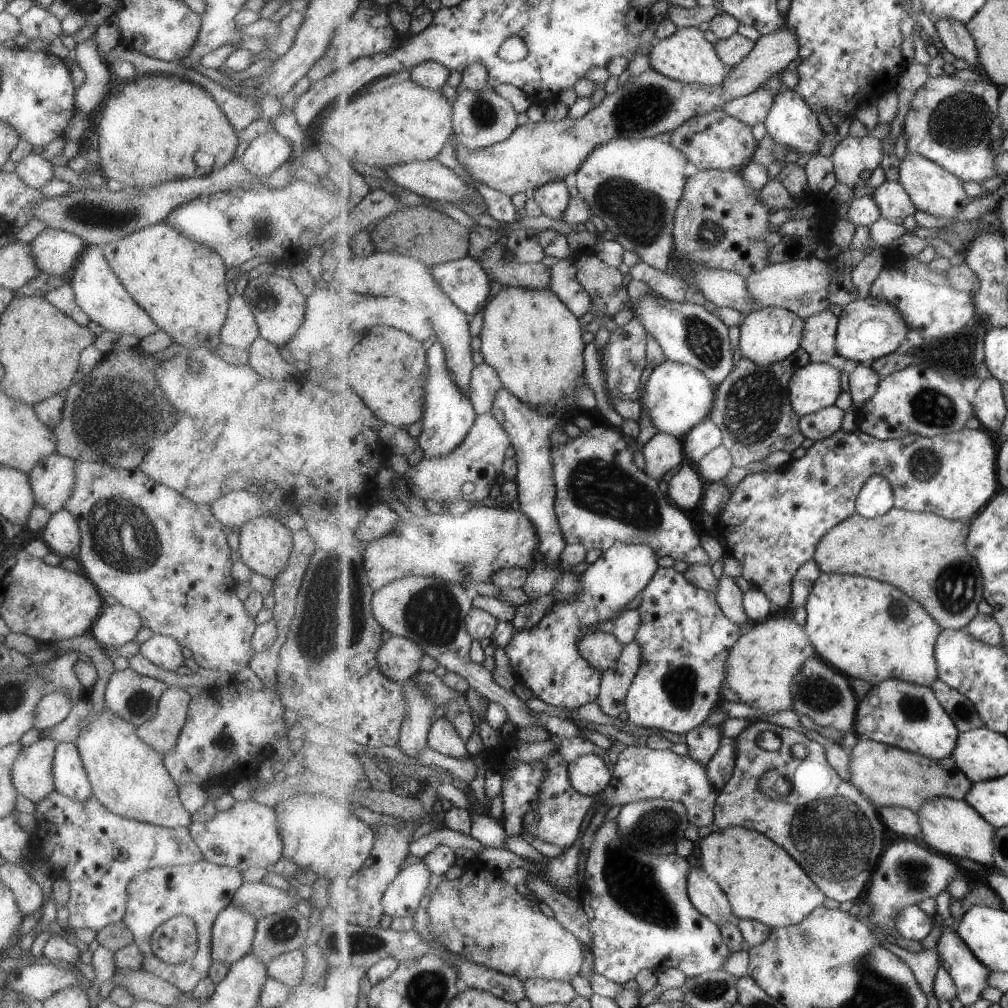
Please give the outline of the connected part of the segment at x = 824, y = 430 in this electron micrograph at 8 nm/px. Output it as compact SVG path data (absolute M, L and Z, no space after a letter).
M835 404L802 417L800 425L806 438L823 440L841 430L843 416L845 411Z

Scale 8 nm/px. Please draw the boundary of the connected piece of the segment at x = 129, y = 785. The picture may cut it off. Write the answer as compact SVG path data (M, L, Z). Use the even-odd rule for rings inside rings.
M94 712L92 721L74 740L95 797L109 812L126 819L165 828L187 827L192 822L178 797L178 788L162 764L162 756L136 735L136 728L109 713Z

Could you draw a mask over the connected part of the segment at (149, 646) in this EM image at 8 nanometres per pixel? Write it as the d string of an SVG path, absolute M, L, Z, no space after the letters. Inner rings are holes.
M153 633L140 644L139 653L156 667L175 671L178 666L183 665L181 648L182 646L170 636Z

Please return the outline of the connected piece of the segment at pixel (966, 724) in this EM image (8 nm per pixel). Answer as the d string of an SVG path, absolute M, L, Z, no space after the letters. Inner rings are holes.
M940 678L930 687L936 692L938 699L942 701L943 708L950 713L961 733L986 726L975 703L962 692Z

